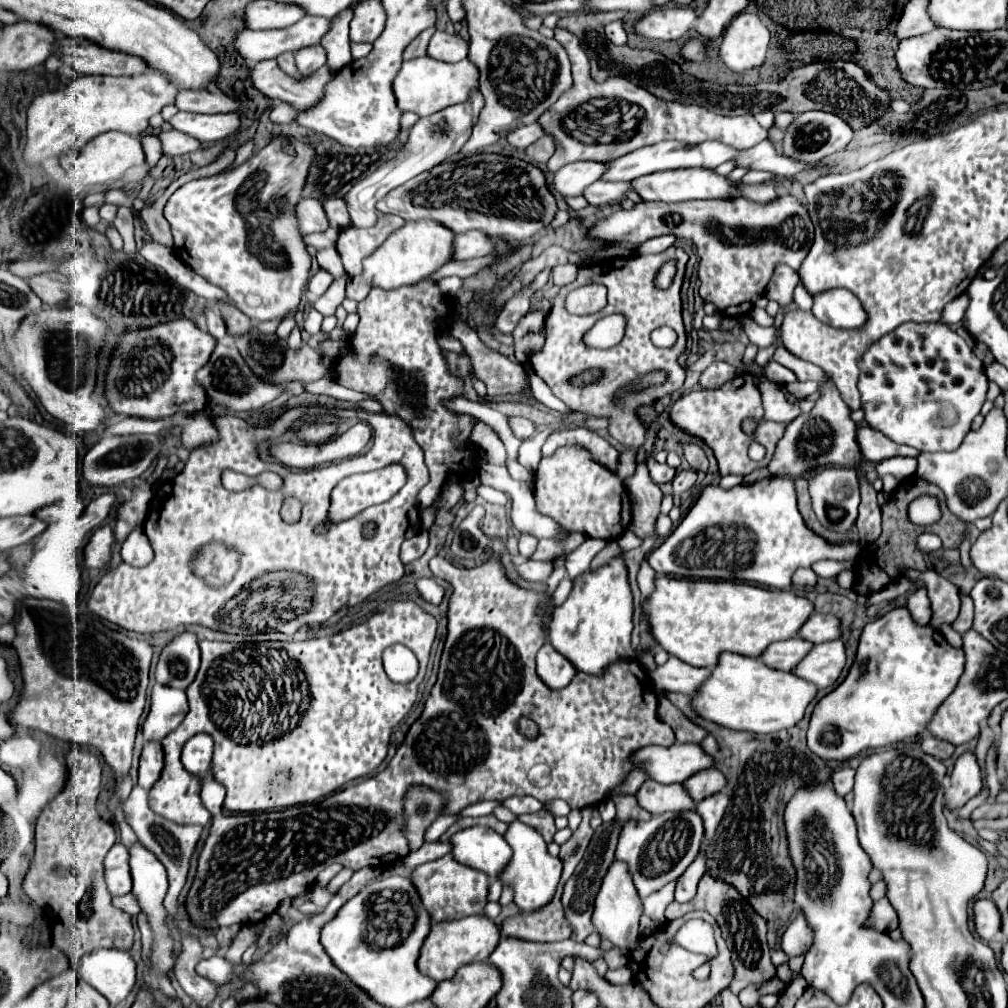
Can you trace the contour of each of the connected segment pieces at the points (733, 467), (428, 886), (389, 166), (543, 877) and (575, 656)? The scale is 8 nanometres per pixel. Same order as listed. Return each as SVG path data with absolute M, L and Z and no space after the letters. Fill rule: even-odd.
M739 373L739 377L731 379L729 383L725 383L721 389L693 389L687 395L681 395L669 413L669 421L681 429L683 433L691 435L691 437L699 437L707 447L713 449L715 459L719 463L719 473L725 475L749 475L753 469L759 467L767 467L773 451L777 447L777 441L783 437L787 423L777 423L777 421L767 421L763 417L763 403L761 403L761 391L753 379L751 373ZM743 419L757 419L759 427L755 429L753 437L749 437L743 429L741 423ZM757 441L767 449L767 455L763 461L755 463L749 459L747 449L749 445Z
M445 855L437 861L425 863L423 867L415 867L411 871L411 883L415 883L423 905L427 907L427 913L431 915L431 921L451 921L451 919L463 919L463 917L445 917L445 911L451 909L459 915L479 915L483 913L483 907L487 905L487 889L489 889L489 877L477 869L465 867L457 863L451 855Z
M471 91L471 99L467 99L463 103L457 103L457 105L451 105L447 109L441 109L441 111L429 115L429 117L419 119L415 123L415 127L411 129L409 141L403 145L403 149L393 159L385 161L369 177L355 183L351 187L351 191L347 191L347 195L343 197L345 203L347 203L347 211L351 215L351 227L355 227L355 229L373 227L379 219L379 211L375 209L375 203L379 199L383 199L391 189L403 185L405 181L417 177L423 171L433 169L435 165L447 161L451 155L461 151L461 147L471 137L471 129L475 127L481 109L483 109L483 95L479 91Z
M521 821L509 823L507 831L503 835L505 835L509 847L511 847L513 855L511 855L509 867L505 867L499 873L497 879L503 885L513 887L513 903L519 909L523 909L523 911L535 911L535 909L543 907L545 903L549 903L553 899L557 883L559 883L559 877L561 877L561 861L559 861L559 857L549 855L543 837L533 827L521 823Z
M619 555L601 569L587 571L575 579L565 603L553 611L549 643L569 659L577 671L603 675L615 661L637 659L637 653L631 647L631 615L633 597L627 581L627 567Z

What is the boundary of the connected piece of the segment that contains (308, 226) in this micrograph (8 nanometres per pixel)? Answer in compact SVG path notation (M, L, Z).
M301 199L299 207L295 207L295 217L299 219L299 233L301 235L325 231L329 227L323 205L317 199Z

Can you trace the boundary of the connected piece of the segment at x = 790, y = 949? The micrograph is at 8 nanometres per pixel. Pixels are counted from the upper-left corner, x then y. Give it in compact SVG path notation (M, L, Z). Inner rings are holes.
M799 915L783 933L781 937L781 949L785 955L795 957L795 955L803 955L809 947L811 947L811 929L805 923L805 917Z

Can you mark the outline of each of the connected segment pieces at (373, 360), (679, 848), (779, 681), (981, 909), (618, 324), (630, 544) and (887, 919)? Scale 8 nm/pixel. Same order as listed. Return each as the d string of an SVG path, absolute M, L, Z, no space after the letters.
M421 281L395 291L373 289L367 295L367 299L359 303L359 325L355 333L349 337L349 349L333 361L333 373L337 377L335 381L339 385L359 393L367 393L383 407L385 415L397 415L413 429L415 441L423 449L425 465L429 467L431 473L429 483L423 487L423 491L419 491L417 503L421 509L435 499L435 495L439 493L439 489L443 487L449 475L459 475L459 455L477 455L477 449L473 447L471 441L471 431L477 419L467 413L451 411L443 405L443 401L463 397L463 381L449 373L447 359L441 347L437 345L439 325L435 319L447 317L449 313L451 313L451 305L447 303L445 295L437 289L433 281Z
M695 809L677 813L667 811L663 815L651 817L649 821L625 821L623 831L619 833L615 857L627 861L639 897L647 897L685 873L685 869L701 851L703 835L703 821Z
M725 651L719 655L719 663L711 669L711 675L697 689L697 695L691 699L691 707L705 721L713 721L727 729L775 733L797 725L815 693L817 687L813 683L807 683L793 673L769 669L755 657L747 659L745 655Z
M977 899L973 903L973 921L975 931L979 937L983 937L983 941L993 939L1001 931L1001 917L991 899Z
M609 315L605 319L599 319L585 335L583 343L593 349L609 349L615 347L625 335L625 325L621 315Z
M627 529L617 541L619 541L619 545L621 545L623 551L631 551L631 549L635 549L635 547L641 545L641 537L637 537L637 535L635 535L633 531L629 531L629 529Z
M881 899L881 901L875 901L873 905L873 911L865 923L867 927L873 927L881 933L887 933L891 931L893 927L899 925L899 919L897 919L897 911L891 907L891 903L887 899Z

